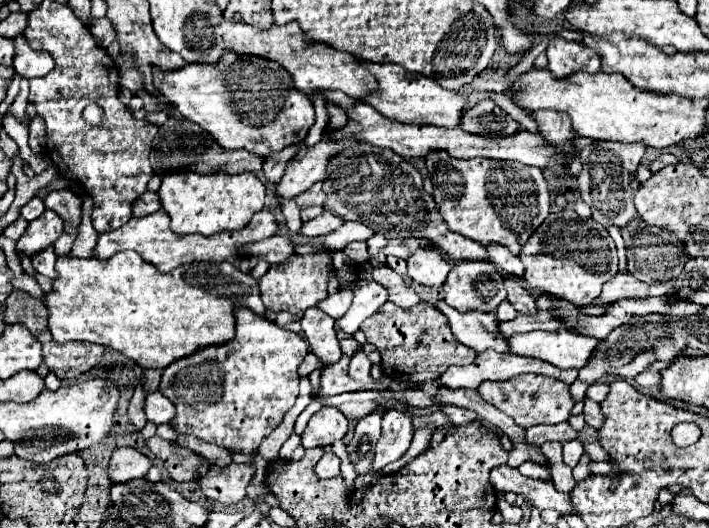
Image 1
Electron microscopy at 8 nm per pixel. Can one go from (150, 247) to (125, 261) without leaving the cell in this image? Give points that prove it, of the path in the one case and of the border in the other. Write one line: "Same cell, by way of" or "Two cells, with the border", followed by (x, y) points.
Two cells, with the border (98, 258), (108, 260), (119, 252), (135, 251), (141, 255), (143, 260), (156, 266), (156, 269), (162, 273)

